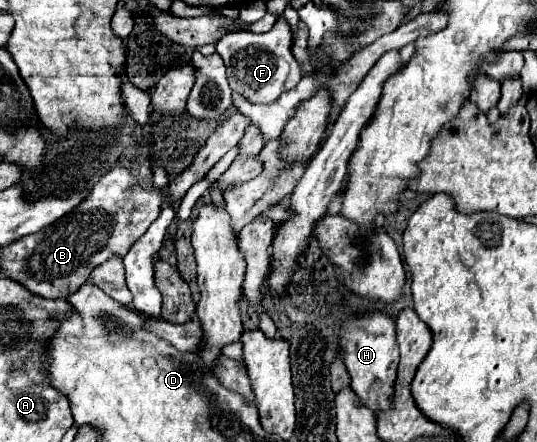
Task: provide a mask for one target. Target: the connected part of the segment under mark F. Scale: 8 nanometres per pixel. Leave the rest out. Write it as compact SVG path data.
M284 17L278 19L274 29L264 35L242 35L226 33L218 45L216 53L226 61L228 81L234 91L238 91L250 103L270 103L284 91L290 91L302 79L302 67L292 55L294 35Z

